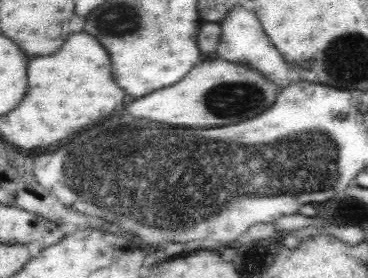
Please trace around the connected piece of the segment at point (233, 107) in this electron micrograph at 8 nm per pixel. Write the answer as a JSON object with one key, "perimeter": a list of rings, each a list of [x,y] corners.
{"perimeter":[[[219,58],[213,61],[202,61],[192,68],[180,83],[154,91],[146,97],[134,99],[126,109],[132,117],[138,117],[138,119],[206,129],[206,127],[230,125],[250,117],[257,117],[262,111],[274,105],[277,98],[276,87],[278,87],[276,84],[266,81],[258,69]]]}

